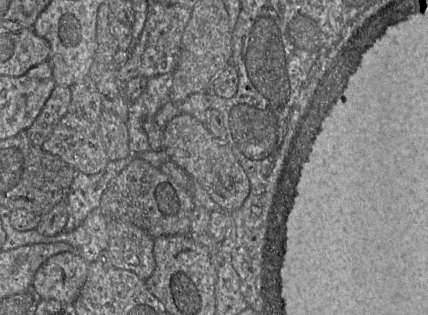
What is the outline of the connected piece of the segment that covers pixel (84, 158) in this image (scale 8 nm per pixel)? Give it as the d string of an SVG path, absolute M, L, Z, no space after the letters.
M72 111L60 120L41 148L87 175L101 172L110 161L99 124L83 119Z

